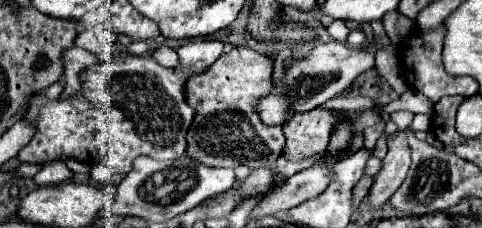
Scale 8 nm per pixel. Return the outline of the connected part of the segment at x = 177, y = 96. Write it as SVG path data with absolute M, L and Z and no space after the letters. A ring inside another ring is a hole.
M190 40L179 48L179 62L176 68L164 68L154 64L150 56L128 56L120 62L96 64L80 74L82 92L70 100L42 100L42 94L30 98L26 118L36 122L36 134L26 148L18 154L20 162L40 164L46 160L58 160L60 156L72 156L76 160L96 164L104 162L116 174L128 174L132 160L140 154L154 160L176 160L186 152L186 132L196 116L196 110L186 102L186 82L192 76L206 72L222 54L224 44L218 40Z

